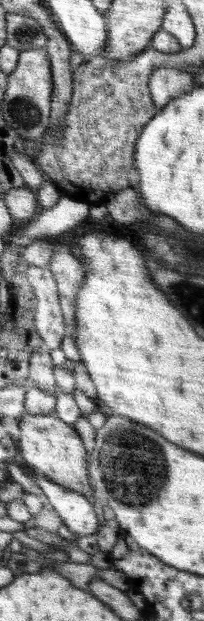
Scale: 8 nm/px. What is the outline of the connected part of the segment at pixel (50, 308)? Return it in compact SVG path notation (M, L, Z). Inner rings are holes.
M22 263L21 270L27 276L37 298L35 328L44 346L50 350L61 347L65 333L65 320L61 311L56 281L49 266L34 266Z

